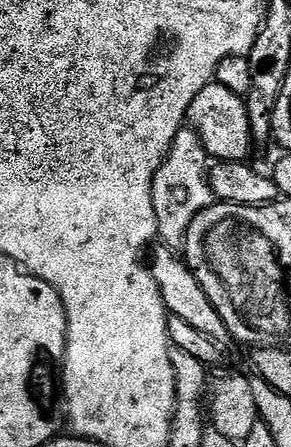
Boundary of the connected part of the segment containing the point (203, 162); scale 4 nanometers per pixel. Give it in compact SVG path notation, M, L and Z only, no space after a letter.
M190 126L180 128L162 166L154 174L152 183L156 231L163 247L183 249L190 222L194 222L194 218L198 218L202 210L214 203L212 188L208 184L209 175L210 157L206 146L202 146L202 138L198 138L198 134Z

